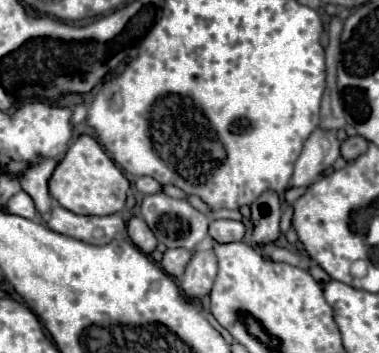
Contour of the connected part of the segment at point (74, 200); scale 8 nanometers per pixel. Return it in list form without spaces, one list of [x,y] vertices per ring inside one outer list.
[[[87,134],[79,136],[49,178],[49,194],[67,210],[75,214],[115,214],[125,206],[129,180],[105,154],[105,150]]]

